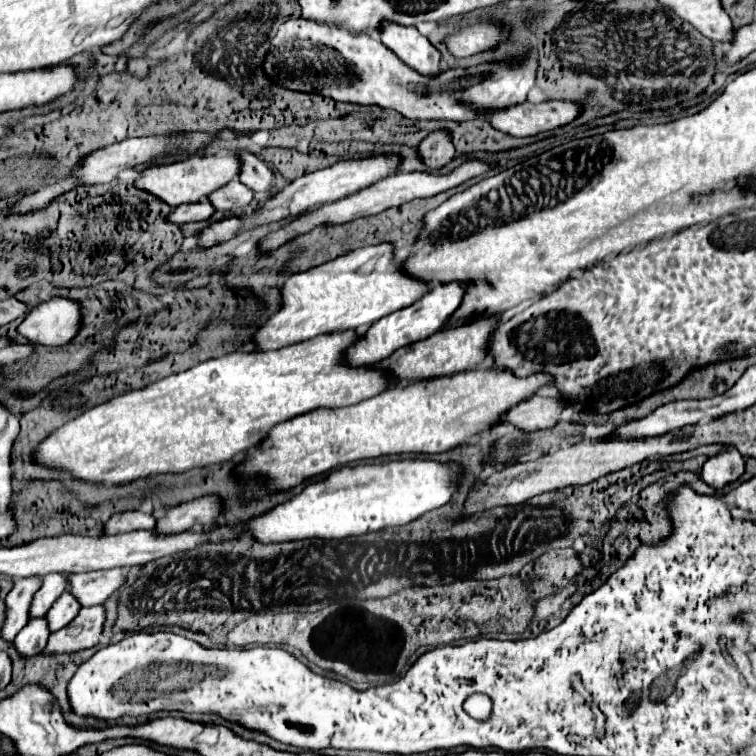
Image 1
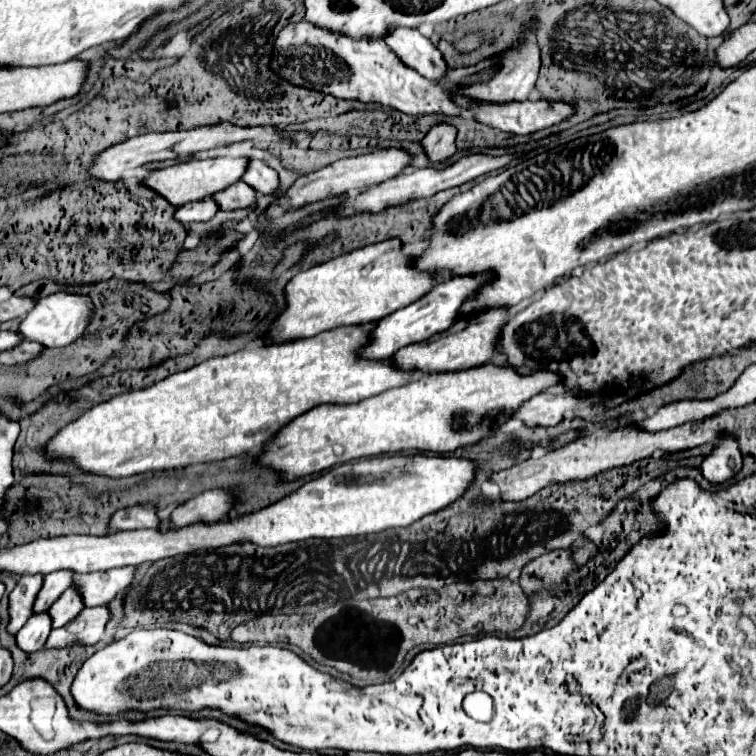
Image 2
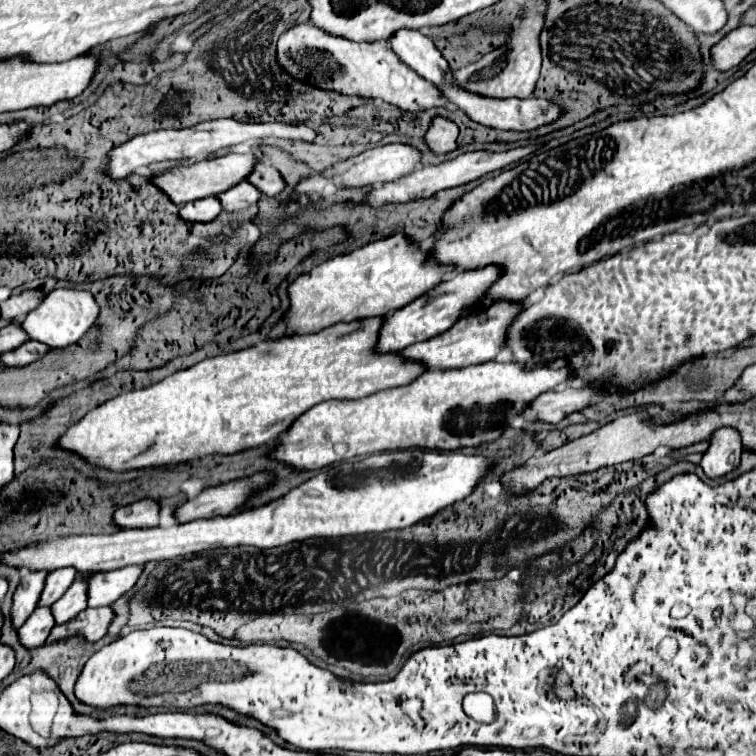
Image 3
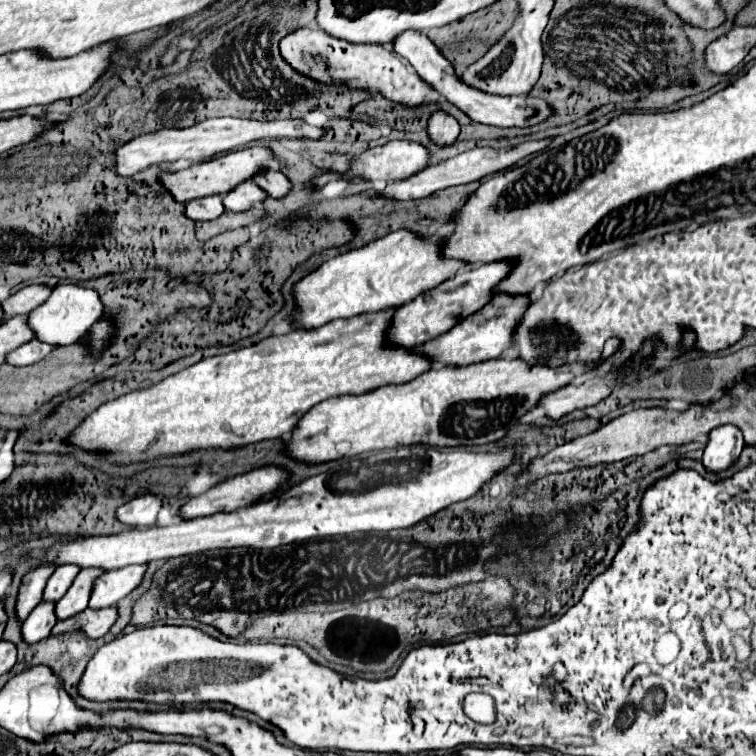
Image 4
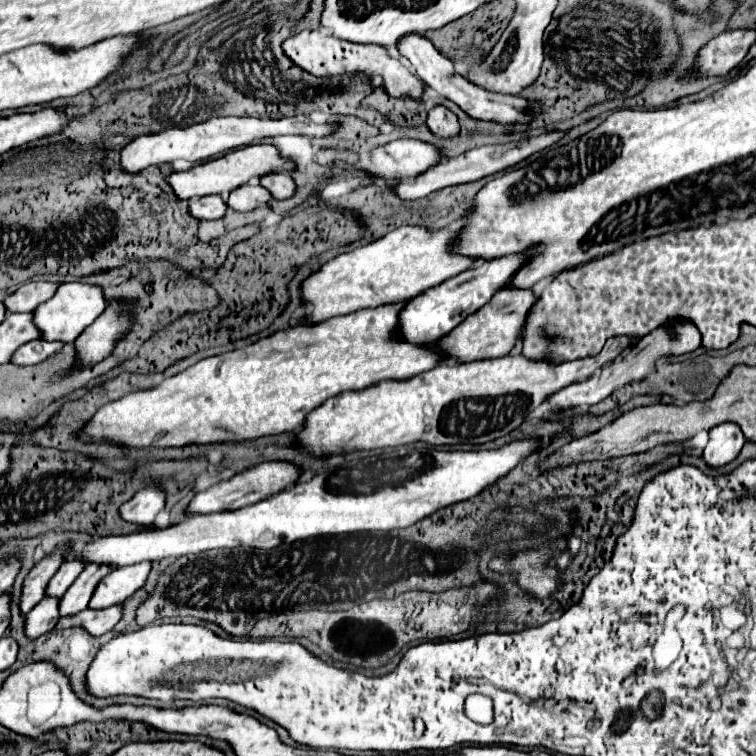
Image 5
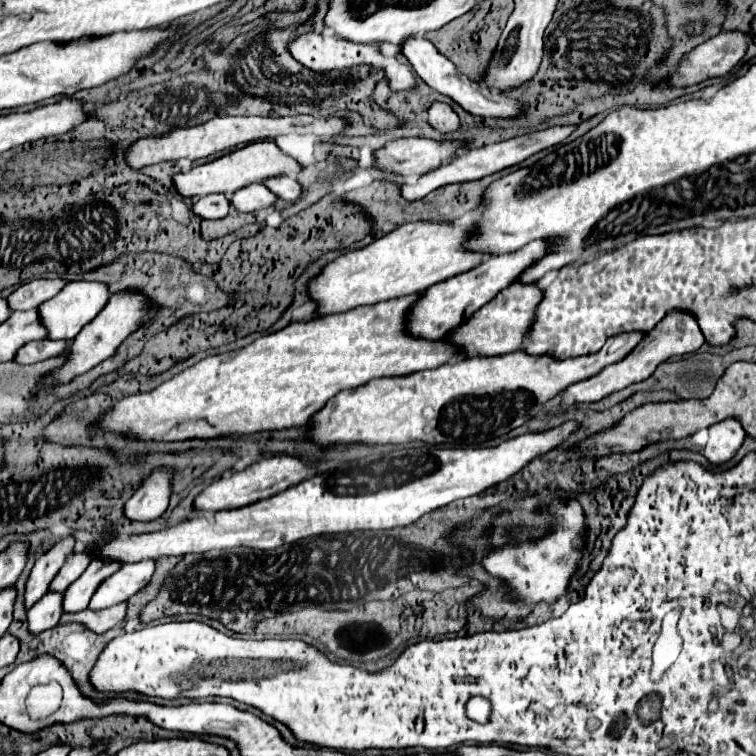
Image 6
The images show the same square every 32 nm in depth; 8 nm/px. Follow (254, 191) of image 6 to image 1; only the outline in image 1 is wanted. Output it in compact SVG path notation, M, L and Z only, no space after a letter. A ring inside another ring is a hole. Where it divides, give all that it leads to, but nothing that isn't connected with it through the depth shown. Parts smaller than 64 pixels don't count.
M232 180L230 184L212 192L208 196L208 200L214 204L216 210L236 212L240 208L246 208L254 200L254 192L248 186L240 184L240 180Z

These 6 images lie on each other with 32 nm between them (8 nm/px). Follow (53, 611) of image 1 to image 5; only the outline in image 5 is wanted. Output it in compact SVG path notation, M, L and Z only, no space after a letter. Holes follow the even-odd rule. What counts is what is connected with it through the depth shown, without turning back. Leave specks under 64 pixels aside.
M88 564L84 572L74 580L74 584L68 588L68 592L60 600L60 616L78 614L88 608L88 602L92 598L92 592L96 590L96 582L100 582L104 576L108 576L114 568L104 568L102 564Z

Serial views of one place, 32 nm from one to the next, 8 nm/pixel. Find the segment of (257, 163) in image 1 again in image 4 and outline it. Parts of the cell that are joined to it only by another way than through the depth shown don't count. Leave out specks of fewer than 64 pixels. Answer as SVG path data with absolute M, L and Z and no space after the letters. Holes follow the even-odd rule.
M266 170L266 172L258 174L254 180L272 198L284 198L292 190L292 182L280 170Z

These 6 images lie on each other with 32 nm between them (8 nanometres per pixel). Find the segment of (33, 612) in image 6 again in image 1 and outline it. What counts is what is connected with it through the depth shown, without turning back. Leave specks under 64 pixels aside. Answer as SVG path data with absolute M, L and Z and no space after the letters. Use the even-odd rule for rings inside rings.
M38 618L38 620L30 620L16 636L14 640L14 646L18 648L18 652L22 656L34 656L34 654L40 654L46 646L46 640L48 640L48 622L46 618Z

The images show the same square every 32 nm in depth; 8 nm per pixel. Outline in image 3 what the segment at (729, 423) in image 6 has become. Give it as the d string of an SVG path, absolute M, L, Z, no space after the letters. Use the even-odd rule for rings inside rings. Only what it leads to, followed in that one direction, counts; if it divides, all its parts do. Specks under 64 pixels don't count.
M718 428L712 434L710 446L704 452L700 466L704 468L706 476L718 478L740 464L740 454L742 454L740 434L736 434L734 428Z

